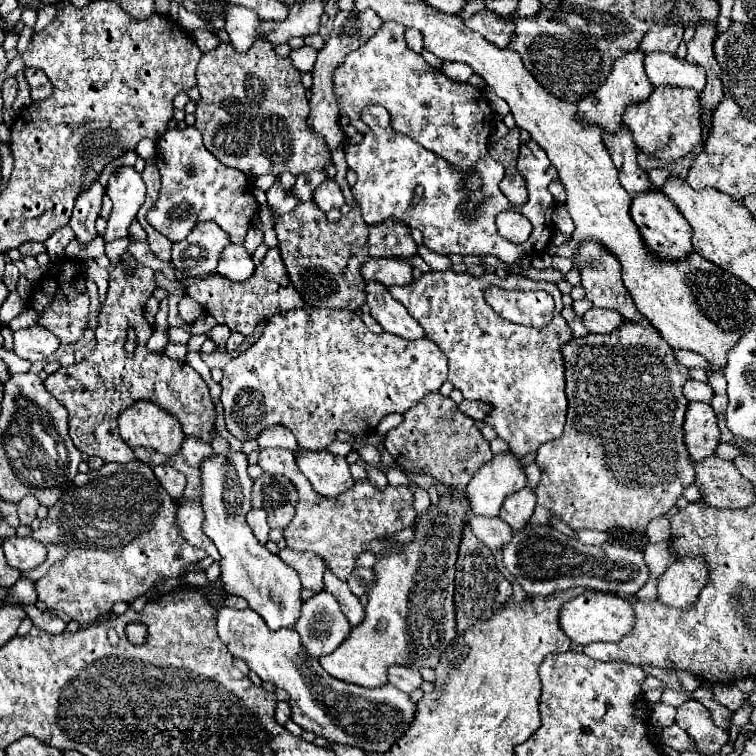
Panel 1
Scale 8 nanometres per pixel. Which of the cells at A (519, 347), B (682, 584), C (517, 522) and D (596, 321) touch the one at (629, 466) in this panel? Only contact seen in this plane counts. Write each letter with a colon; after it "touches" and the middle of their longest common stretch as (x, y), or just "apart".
A: touches (565, 394)
B: apart
C: touches (534, 508)
D: touches (608, 333)

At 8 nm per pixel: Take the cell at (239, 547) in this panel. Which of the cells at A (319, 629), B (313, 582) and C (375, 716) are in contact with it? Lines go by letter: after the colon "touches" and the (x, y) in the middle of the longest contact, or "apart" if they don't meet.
A: touches (300, 616)
B: touches (291, 568)
C: touches (266, 622)

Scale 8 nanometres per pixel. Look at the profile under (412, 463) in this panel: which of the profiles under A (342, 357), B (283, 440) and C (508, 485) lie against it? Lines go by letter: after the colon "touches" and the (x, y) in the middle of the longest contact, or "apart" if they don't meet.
A: touches (419, 401)
B: apart
C: touches (478, 470)

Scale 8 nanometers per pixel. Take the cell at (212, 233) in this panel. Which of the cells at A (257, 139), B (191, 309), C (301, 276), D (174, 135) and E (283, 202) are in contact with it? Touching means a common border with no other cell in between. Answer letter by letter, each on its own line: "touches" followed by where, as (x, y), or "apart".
A: apart
B: apart
C: apart
D: touches (203, 221)
E: apart

